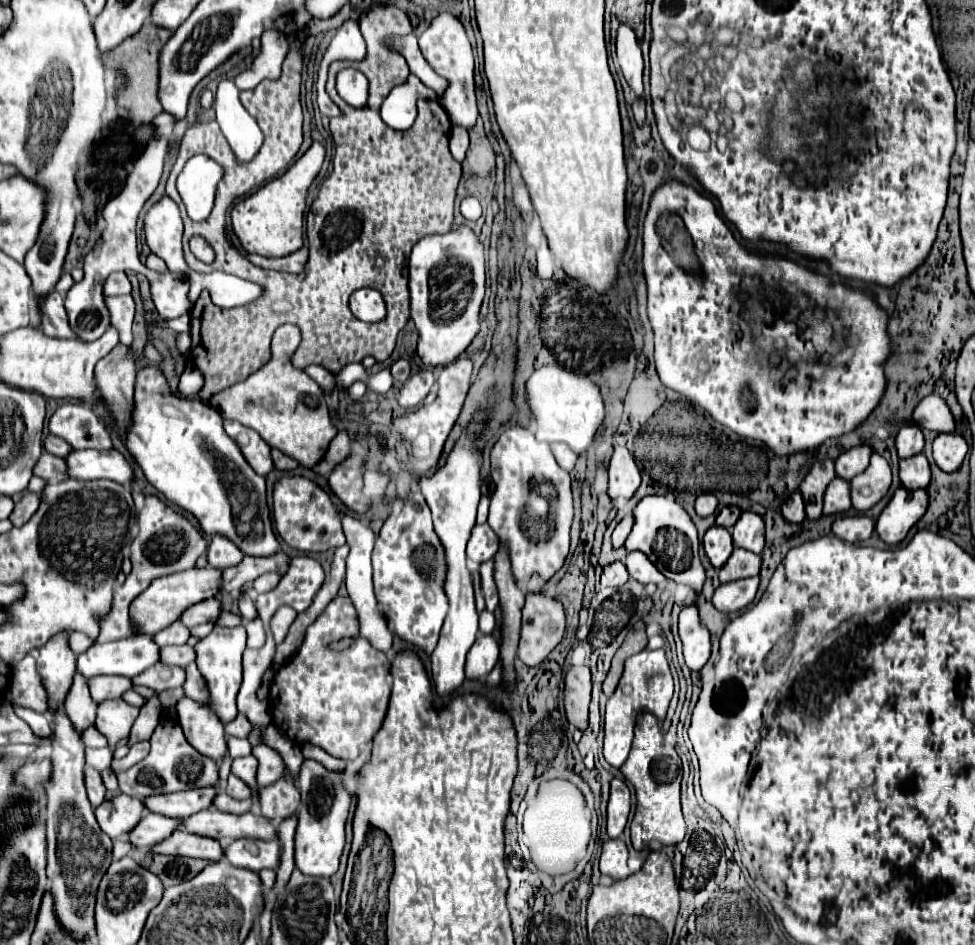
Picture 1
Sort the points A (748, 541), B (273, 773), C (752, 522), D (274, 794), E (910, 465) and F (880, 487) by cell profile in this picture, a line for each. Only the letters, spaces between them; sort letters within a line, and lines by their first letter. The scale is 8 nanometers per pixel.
A C
B
D
E
F

